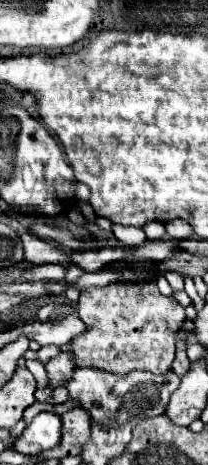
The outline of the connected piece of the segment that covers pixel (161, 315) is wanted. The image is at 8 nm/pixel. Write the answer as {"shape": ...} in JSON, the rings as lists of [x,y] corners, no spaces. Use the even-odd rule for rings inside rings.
{"shape":[[[111,284],[105,288],[87,288],[77,302],[77,316],[85,322],[85,332],[71,340],[75,368],[97,366],[113,374],[149,370],[167,374],[175,360],[175,332],[185,322],[185,308],[159,292],[151,284]]]}

